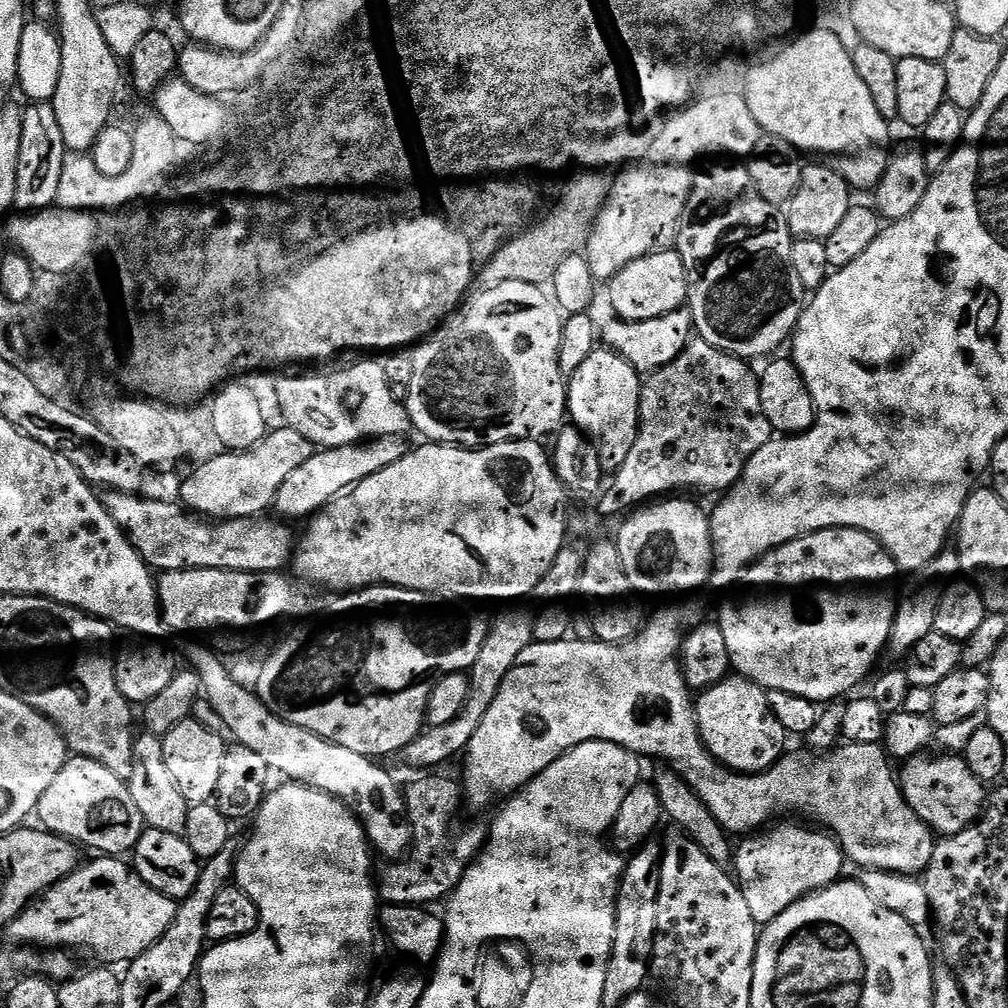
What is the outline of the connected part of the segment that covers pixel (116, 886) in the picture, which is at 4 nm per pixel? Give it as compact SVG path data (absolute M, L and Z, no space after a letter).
M103 854L92 859L96 860L81 863L9 922L6 935L13 945L43 946L48 950L85 948L100 959L97 961L117 966L150 950L170 930L177 901L150 887L135 867L123 864L123 859Z

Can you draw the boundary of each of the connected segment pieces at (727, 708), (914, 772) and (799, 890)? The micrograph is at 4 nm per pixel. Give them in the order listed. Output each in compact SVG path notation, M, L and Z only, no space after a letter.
M729 678L699 693L695 701L700 736L712 757L734 772L766 772L785 755L786 733L774 714L768 692L748 679Z
M937 754L913 756L903 765L904 773L899 773L900 789L904 791L904 800L922 818L927 828L941 837L953 836L966 830L980 819L980 813L986 807L985 781L979 780L970 770L970 766L960 754Z
M790 822L779 824L745 837L743 839L745 841L741 845L738 844L734 852L736 881L746 898L746 906L750 906L750 914L754 914L754 922L757 926L774 922L774 918L778 918L778 914L782 914L782 910L794 906L794 902L798 902L803 896L837 883L843 875L842 868L844 864L846 865L843 848L841 848L839 840L831 833L824 830L810 832L804 827Z

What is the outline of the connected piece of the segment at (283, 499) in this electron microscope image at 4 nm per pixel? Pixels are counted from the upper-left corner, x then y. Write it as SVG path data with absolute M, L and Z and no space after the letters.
M377 438L362 444L313 451L312 456L306 458L306 462L302 462L302 466L298 466L298 470L294 470L294 474L290 474L290 478L286 478L286 482L280 487L274 505L275 511L278 510L281 513L278 514L284 518L315 515L337 496L403 458L406 448L400 443L396 438Z

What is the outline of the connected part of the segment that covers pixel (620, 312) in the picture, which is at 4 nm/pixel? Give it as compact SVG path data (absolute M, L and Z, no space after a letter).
M675 250L652 252L630 262L611 280L607 281L608 300L617 317L630 322L650 320L660 322L663 316L685 307L688 299L688 279L679 252Z

